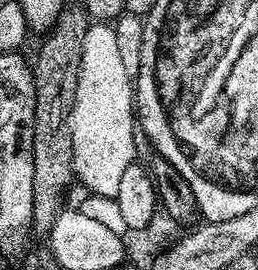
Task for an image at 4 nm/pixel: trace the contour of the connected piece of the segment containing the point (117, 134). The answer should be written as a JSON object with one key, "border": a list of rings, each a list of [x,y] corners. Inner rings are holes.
{"border":[[[91,21],[84,36],[84,56],[80,56],[76,96],[70,113],[72,128],[72,160],[74,177],[87,186],[91,195],[116,198],[120,179],[128,166],[136,162],[134,157],[133,132],[136,129],[136,86],[123,67],[116,45],[116,32],[109,22]]]}

